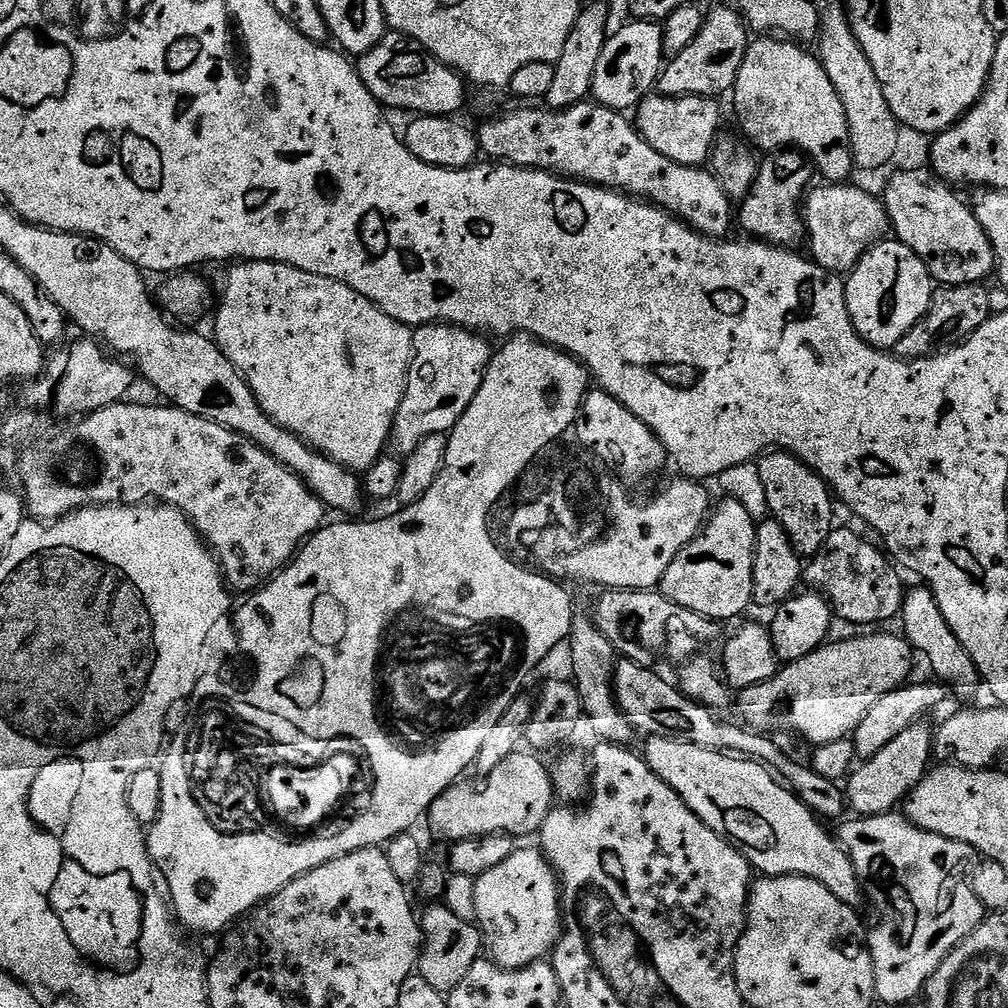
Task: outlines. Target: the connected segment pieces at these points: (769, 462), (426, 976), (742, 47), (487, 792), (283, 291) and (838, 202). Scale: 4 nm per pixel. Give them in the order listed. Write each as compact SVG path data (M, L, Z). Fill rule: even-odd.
M773 451L759 461L762 474L762 487L766 489L766 502L771 519L777 520L786 530L796 553L802 558L817 556L830 538L834 521L832 521L832 504L834 496L828 483L806 466L791 452Z
M440 902L422 912L419 921L422 933L419 979L434 990L447 994L458 986L458 982L462 982L462 978L466 978L466 974L470 974L470 966L481 959L482 933L473 921L458 918L458 914L450 914L450 910Z
M730 6L711 10L705 17L703 29L694 42L673 57L657 80L657 91L664 96L707 96L718 98L727 95L736 85L737 72L750 43L750 32L743 17Z
M521 750L506 758L506 762L494 766L494 770L490 770L490 774L480 782L484 784L453 784L428 809L426 824L432 827L434 835L441 836L447 842L469 840L499 832L517 838L528 836L531 832L532 835L539 833L557 799L552 788L549 765L544 765L539 759L543 760L531 751Z
M269 260L236 262L229 268L232 269L229 270L228 281L224 284L224 297L221 300L219 297L218 307L214 312L214 317L216 316L214 339L217 346L224 351L228 361L243 374L254 398L258 398L258 406L271 420L278 422L278 426L298 434L317 452L321 452L323 456L329 456L343 468L348 468L357 474L367 473L368 469L385 455L386 445L392 434L392 423L398 414L398 406L402 406L402 398L406 394L406 382L412 361L413 329L409 325L390 318L390 314L386 314L377 304L370 302L362 294L358 294L358 290L334 278L322 278L318 274L298 270L289 264L275 264Z
M832 182L824 186L828 188L813 187L802 204L807 251L818 266L837 274L851 272L860 257L890 232L888 211L883 203L870 193L850 185L848 182Z

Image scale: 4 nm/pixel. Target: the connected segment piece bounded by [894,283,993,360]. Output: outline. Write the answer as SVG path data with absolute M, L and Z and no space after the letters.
M983 283L937 287L932 293L927 314L913 328L906 330L902 338L898 338L894 354L900 360L921 360L927 356L934 356L937 352L955 346L970 334L974 334L974 330L978 330L978 326L982 326L991 315L993 313L990 310L988 288Z

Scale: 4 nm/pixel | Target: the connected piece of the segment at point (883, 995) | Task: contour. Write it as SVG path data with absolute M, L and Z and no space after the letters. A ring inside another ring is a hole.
M903 814L861 816L839 825L838 839L856 867L856 877L878 907L888 907L896 916L880 916L867 929L866 943L872 955L876 1000L884 1004L908 1004L928 987L934 970L984 921L986 910L972 889L972 873L978 853L966 842L942 838L914 827Z

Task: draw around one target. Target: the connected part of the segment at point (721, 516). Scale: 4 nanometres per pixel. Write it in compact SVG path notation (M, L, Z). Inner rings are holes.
M737 500L721 501L713 507L699 534L670 562L670 570L666 570L658 585L670 602L717 622L732 620L753 607L757 525Z

